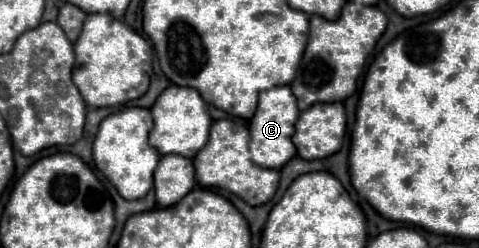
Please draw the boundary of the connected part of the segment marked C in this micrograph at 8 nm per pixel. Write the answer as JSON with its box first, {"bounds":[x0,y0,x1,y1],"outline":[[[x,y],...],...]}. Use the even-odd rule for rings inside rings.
{"bounds":[250,85,300,169],"outline":[[[288,85],[272,87],[260,93],[258,109],[254,117],[250,119],[250,159],[252,163],[260,167],[268,167],[268,169],[282,169],[284,163],[288,163],[296,155],[292,135],[294,135],[294,123],[298,115],[300,111],[296,107],[296,99]]]}

